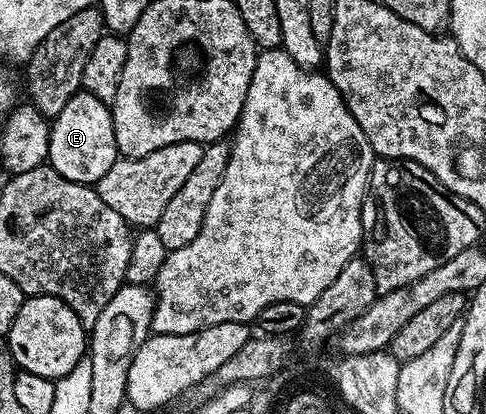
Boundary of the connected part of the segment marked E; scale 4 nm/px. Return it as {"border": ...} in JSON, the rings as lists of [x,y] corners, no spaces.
{"border":[[[77,92],[70,96],[66,108],[51,119],[50,148],[47,165],[62,175],[66,180],[74,180],[85,184],[95,184],[110,172],[116,163],[118,151],[114,140],[114,120],[109,103],[98,100],[98,96],[90,96]]]}

